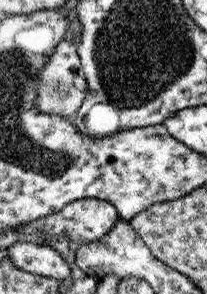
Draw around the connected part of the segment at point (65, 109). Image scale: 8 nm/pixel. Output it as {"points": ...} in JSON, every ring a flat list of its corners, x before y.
{"points":[[63,39,53,51,49,62,45,63,38,74,36,105,42,113,51,113,71,118,83,104,87,83,78,55,77,44]]}

